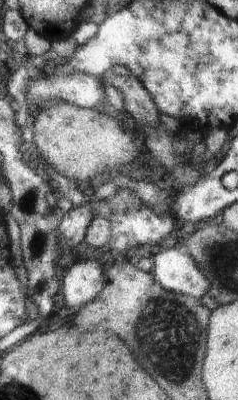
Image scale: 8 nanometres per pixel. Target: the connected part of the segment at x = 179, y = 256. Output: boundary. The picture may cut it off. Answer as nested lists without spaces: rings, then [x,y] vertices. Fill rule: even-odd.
[[[171,246],[153,256],[150,272],[163,289],[195,299],[206,294],[210,280],[185,250]]]

